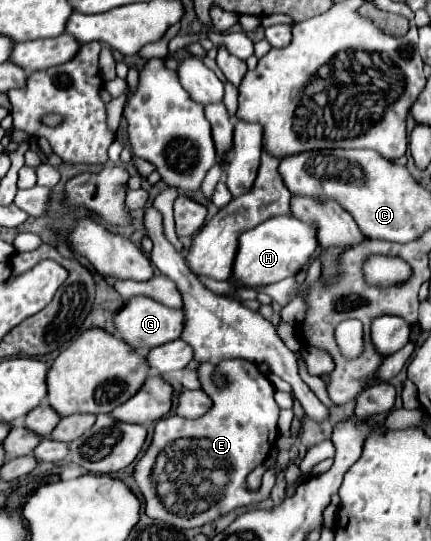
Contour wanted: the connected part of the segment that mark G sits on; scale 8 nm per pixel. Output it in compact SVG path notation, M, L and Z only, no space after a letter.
M137 295L133 299L129 299L129 303L125 303L125 307L113 317L113 325L121 337L121 341L125 341L129 347L133 347L139 353L147 353L149 349L175 341L181 335L183 329L183 311L181 309L171 309L165 307L161 303L157 303L151 297L145 295Z

